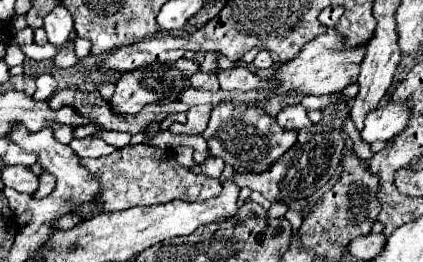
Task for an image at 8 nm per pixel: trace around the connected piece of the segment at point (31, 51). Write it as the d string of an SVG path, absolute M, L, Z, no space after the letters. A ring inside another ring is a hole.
M33 43L33 45L25 45L25 47L21 47L21 51L25 53L25 57L33 57L33 59L53 59L53 55L57 55L59 49L51 51L49 45L39 47L39 45Z

